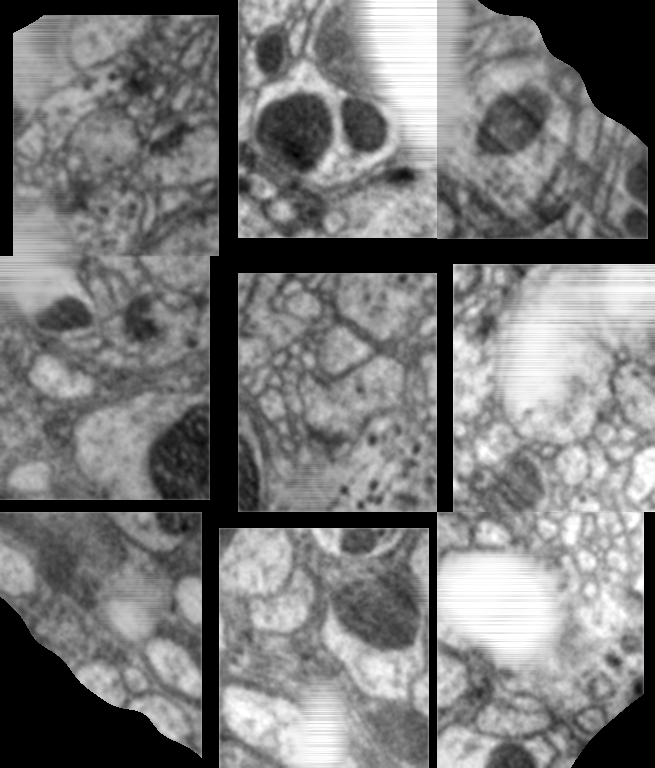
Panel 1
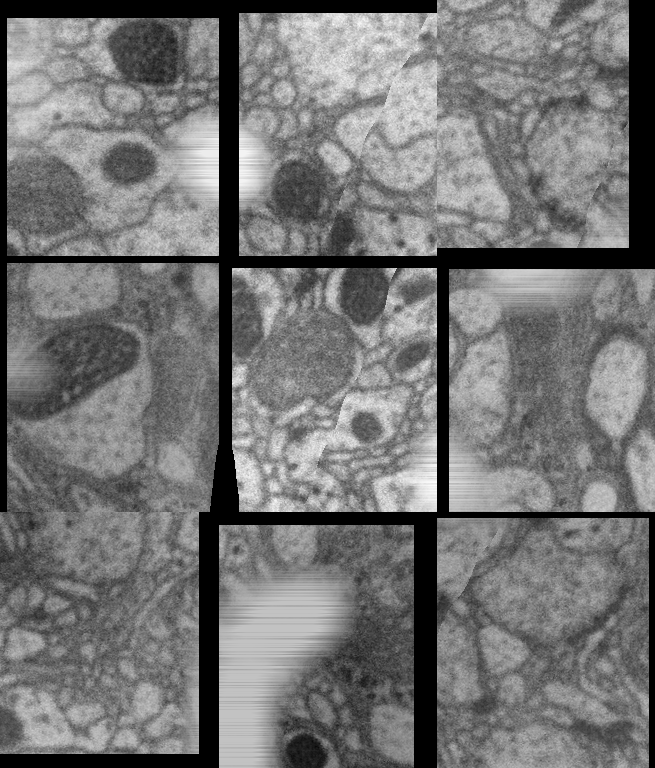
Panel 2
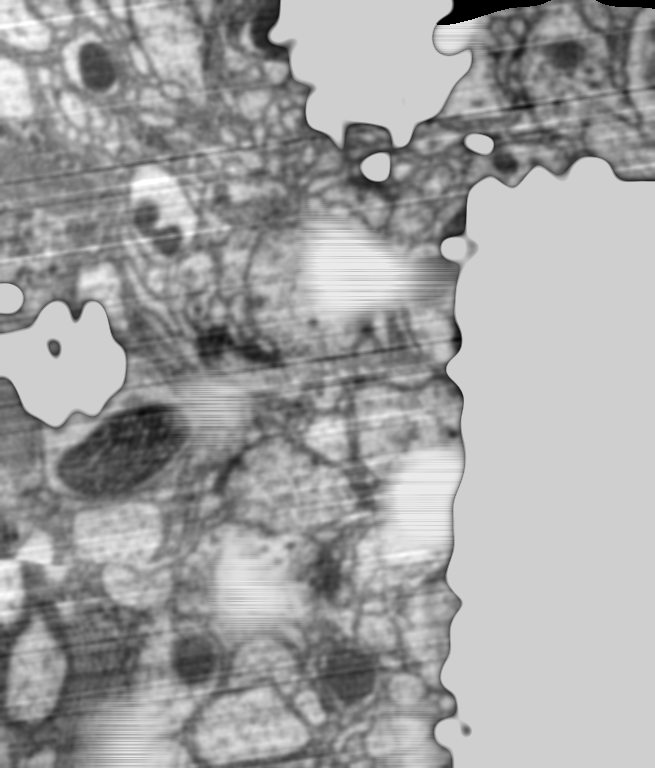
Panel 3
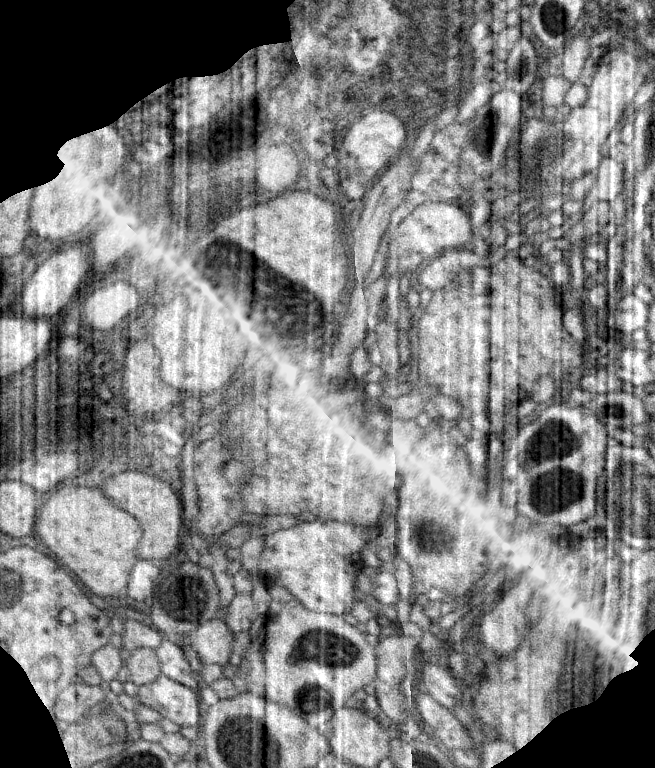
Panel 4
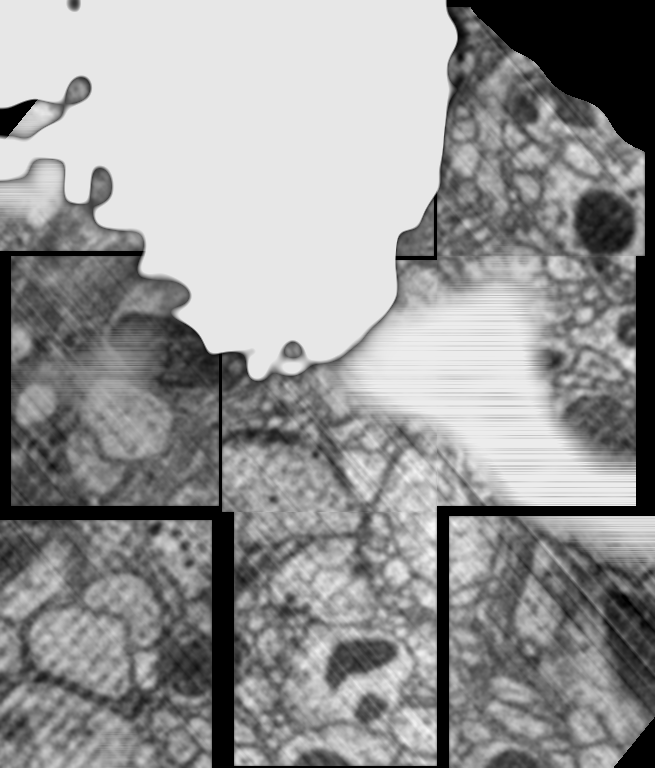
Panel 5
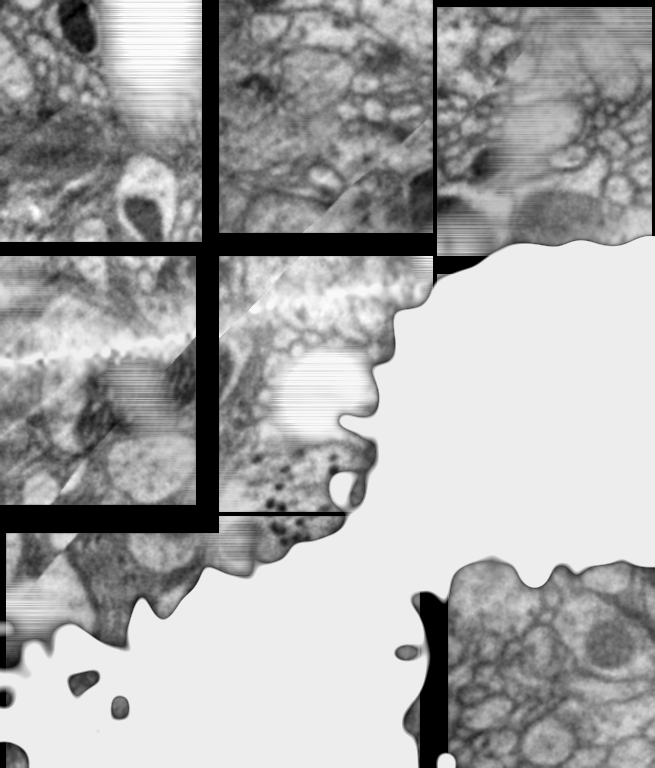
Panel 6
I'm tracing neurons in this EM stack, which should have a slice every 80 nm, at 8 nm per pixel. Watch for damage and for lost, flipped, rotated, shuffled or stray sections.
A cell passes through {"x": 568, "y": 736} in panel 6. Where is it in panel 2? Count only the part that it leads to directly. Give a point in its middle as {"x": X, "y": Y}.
{"x": 123, "y": 98}

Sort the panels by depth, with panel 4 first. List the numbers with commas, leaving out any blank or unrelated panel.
4, 5, 2, 3, 1, 6

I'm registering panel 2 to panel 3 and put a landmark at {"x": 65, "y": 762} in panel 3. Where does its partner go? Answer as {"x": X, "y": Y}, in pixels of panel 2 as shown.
{"x": 581, "y": 312}

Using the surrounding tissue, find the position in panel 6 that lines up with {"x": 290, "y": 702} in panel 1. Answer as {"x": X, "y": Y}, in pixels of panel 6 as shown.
{"x": 94, "y": 619}

